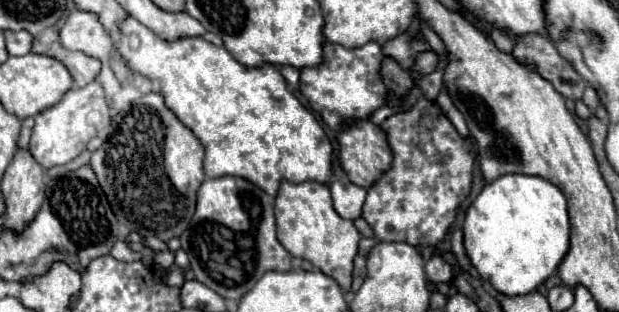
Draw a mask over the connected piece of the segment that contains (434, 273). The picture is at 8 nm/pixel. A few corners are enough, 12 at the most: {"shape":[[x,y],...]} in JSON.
{"shape":[[433,255],[425,263],[431,283],[449,283],[451,265]]}

